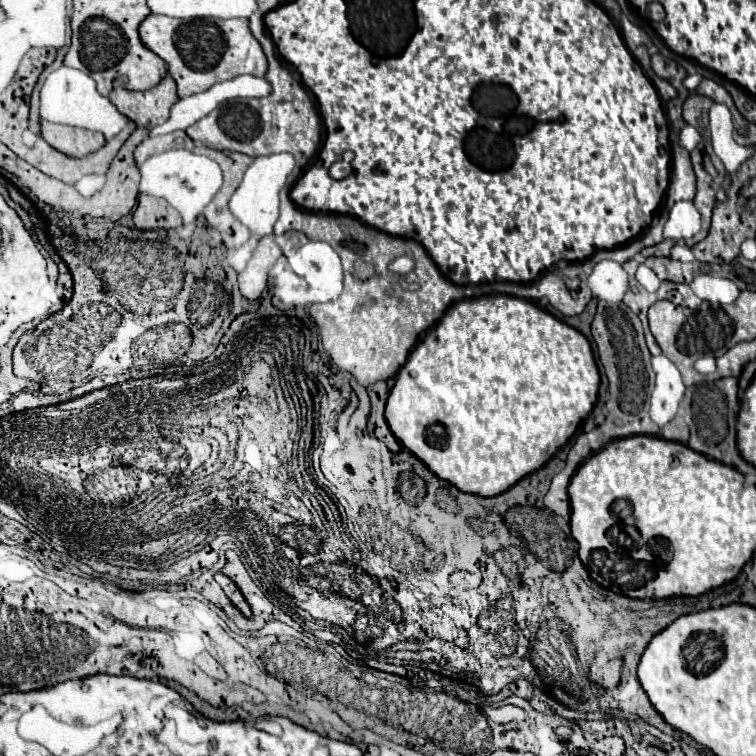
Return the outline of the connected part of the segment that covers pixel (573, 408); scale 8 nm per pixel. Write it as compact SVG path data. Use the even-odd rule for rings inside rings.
M485 295L485 297L473 297L473 299L461 299L453 303L443 319L435 323L425 339L417 343L413 353L409 355L407 363L401 367L397 373L395 385L389 393L387 407L385 407L385 419L389 423L389 429L401 441L403 447L407 447L417 459L421 459L437 477L453 483L459 491L473 493L473 495L483 495L483 497L493 497L499 495L501 491L509 489L515 485L521 477L529 475L531 471L537 471L541 465L545 465L559 447L563 447L569 437L577 431L577 427L587 419L591 413L595 401L597 401L597 389L599 389L599 371L597 363L591 351L591 345L587 337L577 331L575 327L559 321L545 309L539 309L535 303L527 299L519 299L513 295Z

